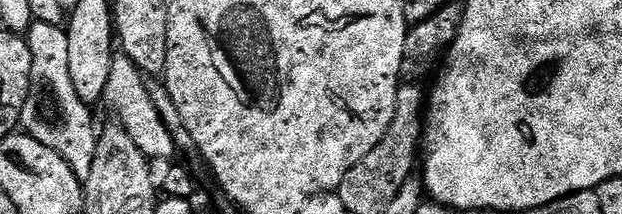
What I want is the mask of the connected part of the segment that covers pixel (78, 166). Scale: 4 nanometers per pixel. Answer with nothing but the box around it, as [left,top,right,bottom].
[26,21,97,179]

